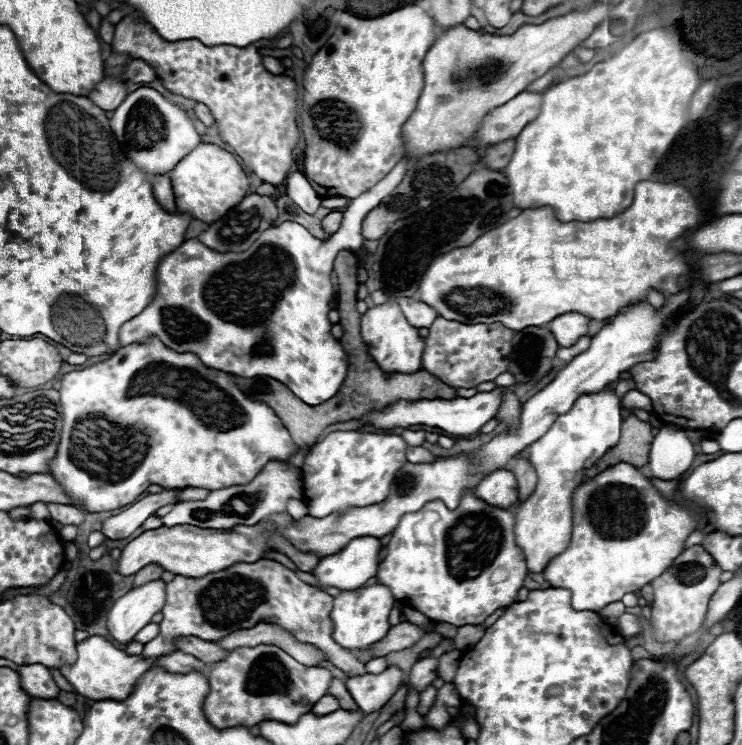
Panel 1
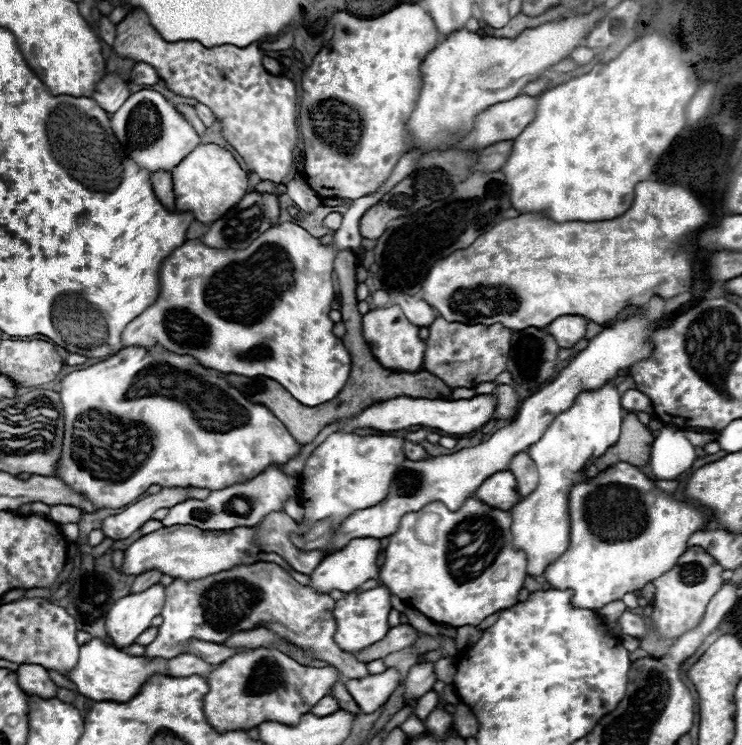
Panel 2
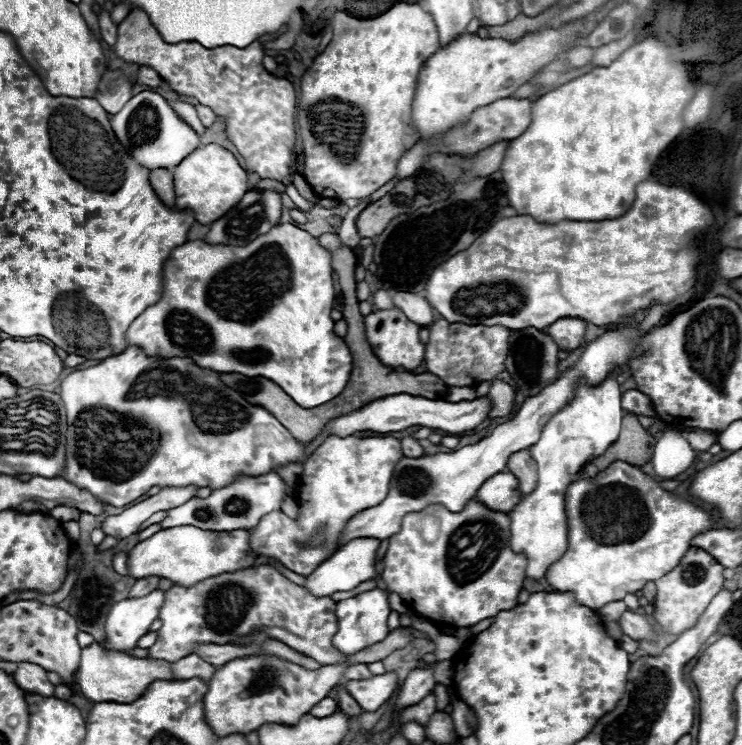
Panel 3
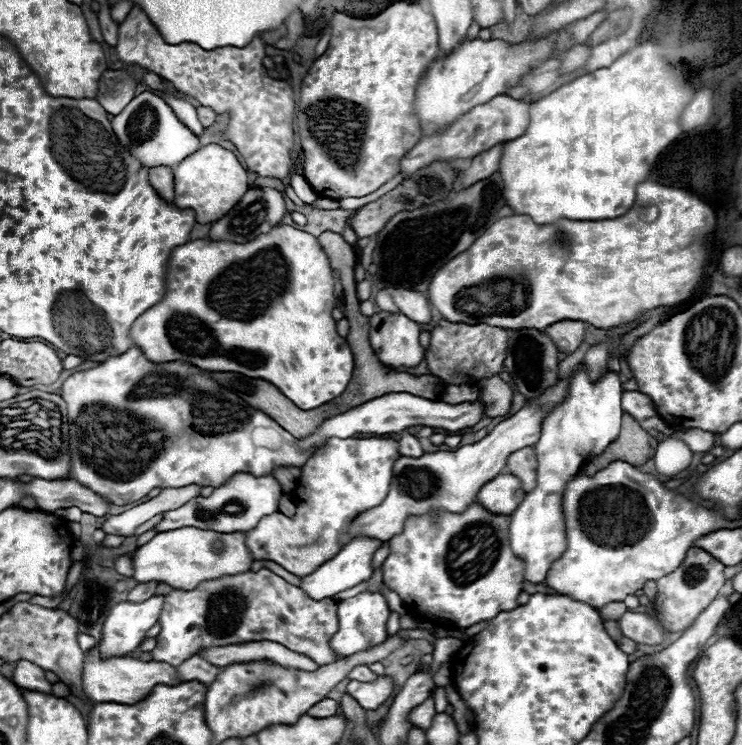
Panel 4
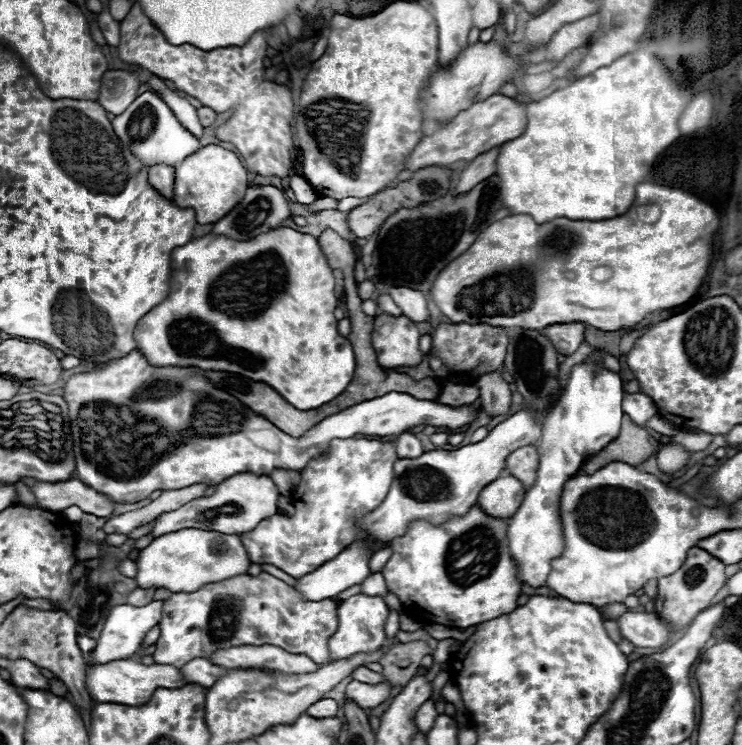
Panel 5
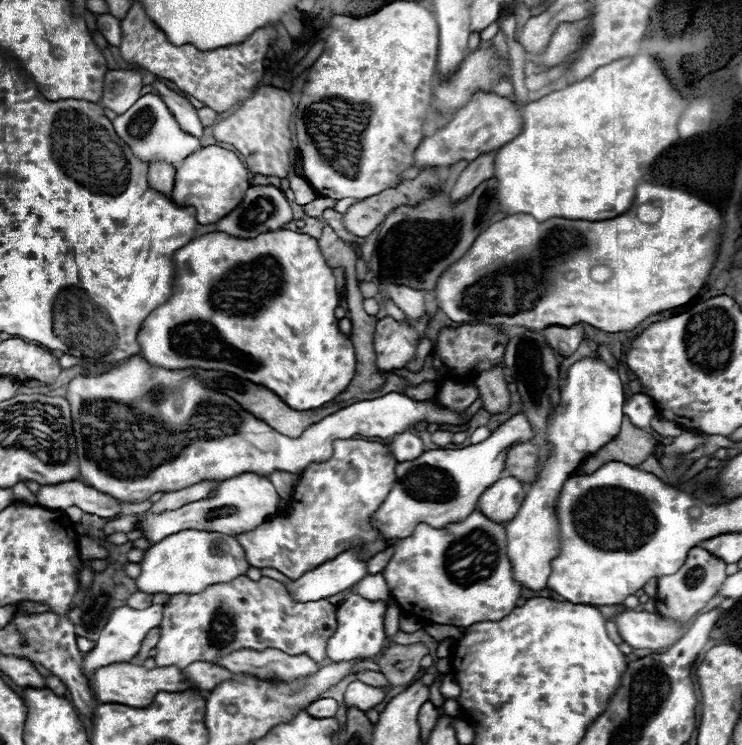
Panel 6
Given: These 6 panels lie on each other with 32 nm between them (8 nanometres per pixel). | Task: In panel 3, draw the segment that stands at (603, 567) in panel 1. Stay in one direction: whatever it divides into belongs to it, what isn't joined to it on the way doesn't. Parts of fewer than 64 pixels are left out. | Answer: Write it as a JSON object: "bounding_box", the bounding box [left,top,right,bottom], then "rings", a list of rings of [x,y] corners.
{"bounding_box":[546,462,714,610],"rings":[[[614,462],[594,478],[572,482],[566,492],[566,514],[568,550],[546,570],[546,580],[554,590],[570,590],[578,604],[592,610],[622,600],[626,594],[642,590],[646,582],[668,574],[690,548],[690,540],[696,534],[710,530],[714,524],[712,516],[702,508],[662,490],[652,476],[646,476],[642,470],[626,462]]]}

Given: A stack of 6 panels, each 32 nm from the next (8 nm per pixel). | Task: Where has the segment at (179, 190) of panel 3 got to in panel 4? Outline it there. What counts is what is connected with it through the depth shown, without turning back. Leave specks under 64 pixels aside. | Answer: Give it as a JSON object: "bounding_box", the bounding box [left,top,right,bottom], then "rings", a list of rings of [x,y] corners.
{"bounding_box":[174,144,248,224],"rings":[[[208,144],[200,146],[188,158],[184,158],[174,168],[174,206],[178,208],[192,208],[196,214],[196,222],[212,224],[220,220],[228,210],[232,210],[248,190],[248,172],[242,168],[234,152],[218,146]]]}

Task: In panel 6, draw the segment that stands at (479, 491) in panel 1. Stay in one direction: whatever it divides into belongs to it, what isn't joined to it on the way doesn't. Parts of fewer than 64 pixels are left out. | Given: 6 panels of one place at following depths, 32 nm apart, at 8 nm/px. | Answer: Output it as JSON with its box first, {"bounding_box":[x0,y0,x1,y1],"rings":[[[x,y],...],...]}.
{"bounding_box":[478,476,526,522],"rings":[[[506,476],[488,486],[478,500],[480,512],[484,516],[492,516],[492,520],[508,522],[516,516],[522,500],[526,496],[526,488],[514,476]]]}

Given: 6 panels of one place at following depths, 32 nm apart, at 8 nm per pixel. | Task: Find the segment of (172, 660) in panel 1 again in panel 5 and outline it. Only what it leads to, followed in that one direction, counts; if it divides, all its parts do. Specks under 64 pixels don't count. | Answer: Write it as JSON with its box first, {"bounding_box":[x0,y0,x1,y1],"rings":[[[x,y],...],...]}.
{"bounding_box":[180,658,226,688],"rings":[[[194,658],[180,668],[180,674],[186,678],[186,682],[204,684],[204,688],[210,688],[224,672],[226,672],[224,668],[212,664],[204,658]]]}

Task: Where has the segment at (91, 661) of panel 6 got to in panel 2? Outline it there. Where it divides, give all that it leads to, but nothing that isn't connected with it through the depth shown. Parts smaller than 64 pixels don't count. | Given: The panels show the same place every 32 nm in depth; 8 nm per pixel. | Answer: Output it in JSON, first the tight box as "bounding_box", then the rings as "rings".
{"bounding_box":[108,584,164,648],"rings":[[[152,584],[148,590],[128,594],[108,610],[108,636],[116,648],[128,648],[136,642],[136,636],[146,630],[156,614],[164,606],[164,586]]]}

